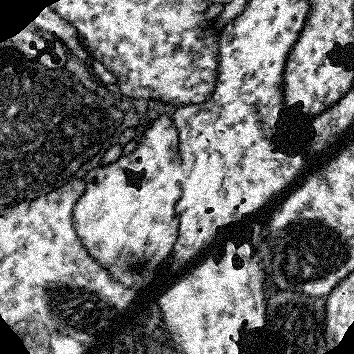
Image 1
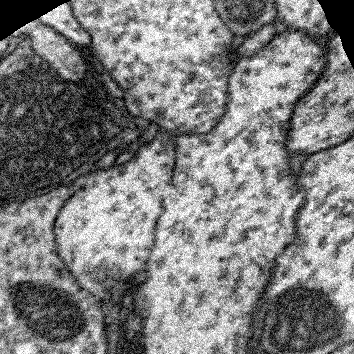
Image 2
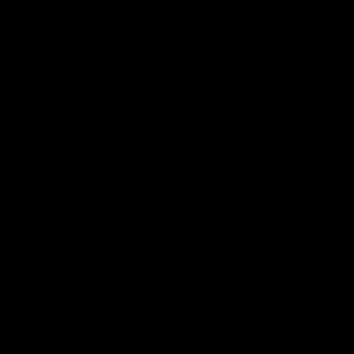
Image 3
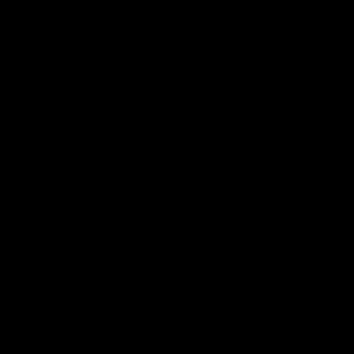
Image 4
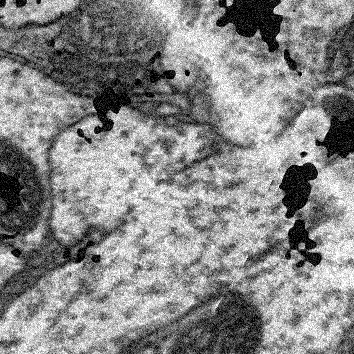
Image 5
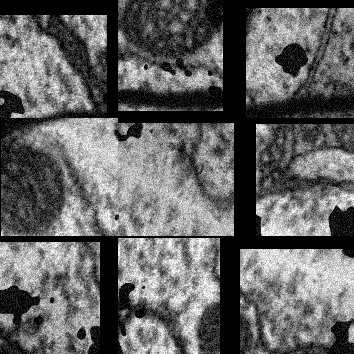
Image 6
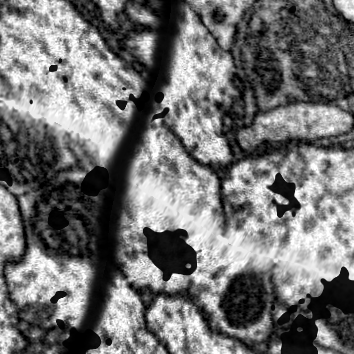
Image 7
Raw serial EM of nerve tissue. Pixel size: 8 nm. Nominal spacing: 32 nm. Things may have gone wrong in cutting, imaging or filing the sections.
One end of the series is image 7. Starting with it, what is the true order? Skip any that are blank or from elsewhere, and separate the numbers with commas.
7, 6, 5, 2, 1

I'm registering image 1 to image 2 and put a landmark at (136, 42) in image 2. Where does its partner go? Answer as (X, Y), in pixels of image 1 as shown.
(114, 20)

